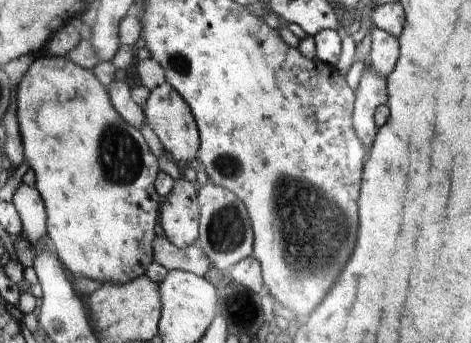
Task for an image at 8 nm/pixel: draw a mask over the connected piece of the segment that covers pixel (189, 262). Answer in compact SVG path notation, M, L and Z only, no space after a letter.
M159 236L153 249L155 252L154 262L166 268L168 272L181 270L204 277L211 267L208 257L196 244L186 248L178 248L172 245L165 236Z

